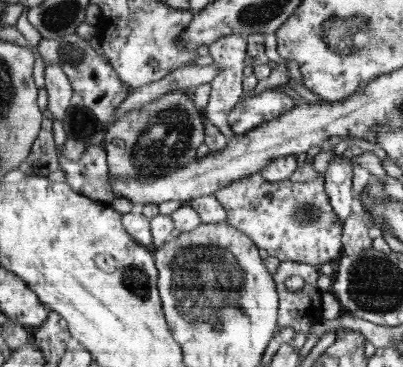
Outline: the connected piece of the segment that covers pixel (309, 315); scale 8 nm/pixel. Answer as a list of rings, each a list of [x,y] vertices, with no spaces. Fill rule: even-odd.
[[[290,260],[280,261],[273,280],[277,286],[280,306],[277,312],[277,330],[292,328],[295,333],[308,338],[310,328],[320,322],[321,295],[316,281],[320,275],[318,267]],[[298,275],[304,279],[302,289],[293,292],[288,290],[285,280]]]

